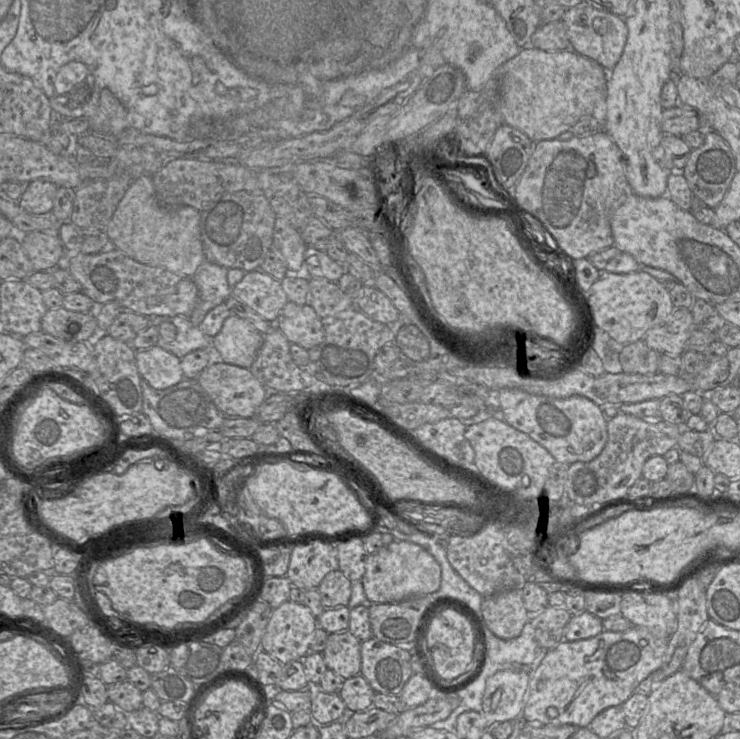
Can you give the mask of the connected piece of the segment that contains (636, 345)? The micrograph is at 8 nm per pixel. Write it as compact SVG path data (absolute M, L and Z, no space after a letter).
M644 340L625 345L619 352L622 372L655 374L660 354L647 346Z

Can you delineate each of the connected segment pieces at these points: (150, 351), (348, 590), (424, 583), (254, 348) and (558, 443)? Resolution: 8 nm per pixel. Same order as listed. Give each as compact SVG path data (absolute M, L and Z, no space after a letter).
M157 345L136 350L135 361L140 377L154 389L166 389L184 379L180 358Z
M340 570L329 572L318 586L323 607L347 607L352 593L352 581Z
M394 540L368 556L361 581L369 603L397 603L438 591L441 585L441 567L422 546L409 541Z
M236 315L226 318L220 331L211 338L212 346L223 362L244 368L253 364L263 340L261 332Z
M502 388L492 394L492 409L499 409L505 422L546 448L557 462L589 462L595 459L606 445L608 419L600 406L587 397L572 395L554 398L510 388Z

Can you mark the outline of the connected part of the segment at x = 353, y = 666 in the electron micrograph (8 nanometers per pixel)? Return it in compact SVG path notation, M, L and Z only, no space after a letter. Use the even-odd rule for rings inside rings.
M348 630L329 634L322 655L327 668L343 679L361 672L361 641Z

